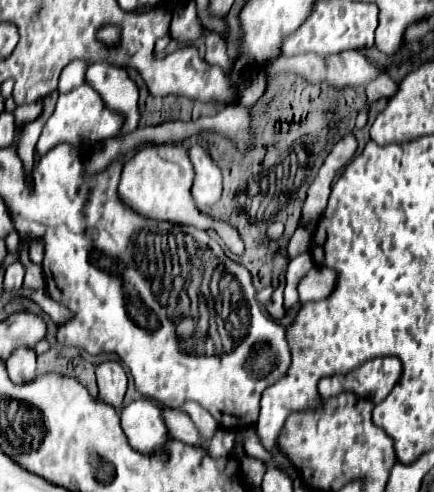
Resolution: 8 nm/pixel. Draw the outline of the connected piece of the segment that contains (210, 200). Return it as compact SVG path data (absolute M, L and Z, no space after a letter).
M199 145L189 149L189 157L195 167L193 197L197 205L203 209L217 203L221 197L221 169L215 165L211 155Z

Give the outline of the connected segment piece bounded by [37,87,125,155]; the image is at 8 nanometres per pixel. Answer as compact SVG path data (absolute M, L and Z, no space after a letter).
M81 87L71 89L69 93L61 93L55 105L55 111L51 113L51 117L45 121L45 127L41 131L39 143L37 143L37 153L43 155L47 153L51 147L59 145L59 143L71 143L71 145L85 145L89 143L97 143L99 139L109 139L115 137L123 125L123 117L119 113L109 111L101 97L95 91L81 91Z

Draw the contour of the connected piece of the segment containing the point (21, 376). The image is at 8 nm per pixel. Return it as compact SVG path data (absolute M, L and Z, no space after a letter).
M17 347L17 351L13 351L5 361L9 377L13 377L15 383L31 381L35 377L35 357L37 355L31 347Z

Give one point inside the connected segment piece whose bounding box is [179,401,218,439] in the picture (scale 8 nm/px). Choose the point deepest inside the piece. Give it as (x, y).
(207, 426)

